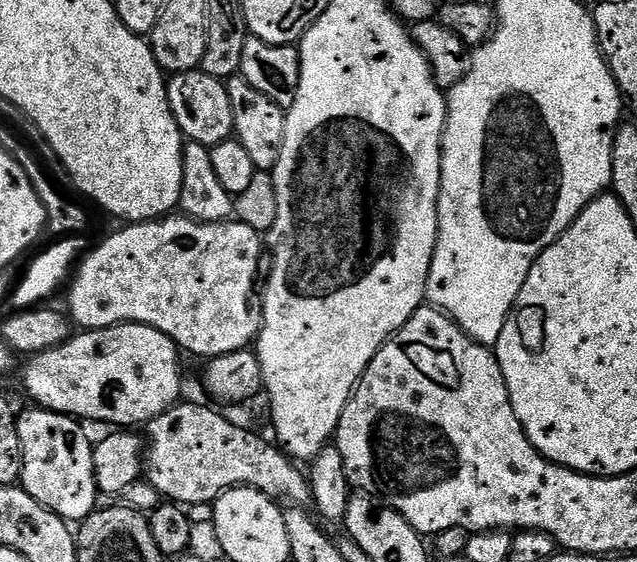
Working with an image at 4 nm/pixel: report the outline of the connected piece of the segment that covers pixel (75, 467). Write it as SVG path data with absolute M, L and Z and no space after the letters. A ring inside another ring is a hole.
M45 407L30 408L34 409L17 414L18 434L22 448L21 488L25 489L28 495L32 495L36 503L48 507L48 511L60 515L67 523L81 523L99 504L100 490L94 478L94 445L86 438L81 420L70 417L66 413L53 413Z

